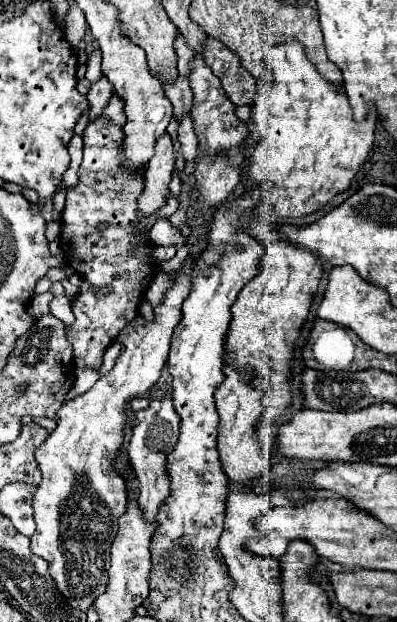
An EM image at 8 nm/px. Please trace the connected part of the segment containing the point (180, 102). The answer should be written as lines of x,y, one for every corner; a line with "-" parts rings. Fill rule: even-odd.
178,77
176,83
166,85
164,93
166,93
166,97
170,99
170,103
172,103
172,107
174,107
174,117
176,117
176,121
180,121
184,115
188,115
188,111
190,111
190,107
192,107
194,93
192,93
186,77

